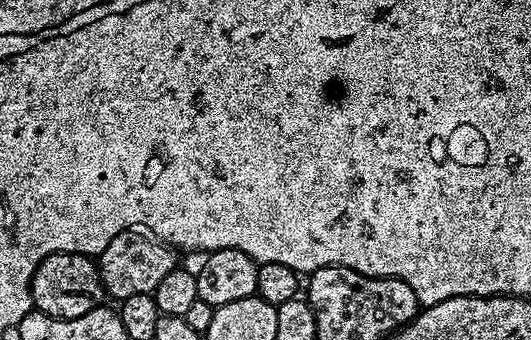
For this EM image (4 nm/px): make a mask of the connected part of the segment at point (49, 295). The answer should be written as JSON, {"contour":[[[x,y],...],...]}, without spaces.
{"contour":[[[55,252],[38,266],[32,279],[32,307],[50,318],[82,318],[105,303],[106,293],[100,281],[97,261],[77,252]]]}

